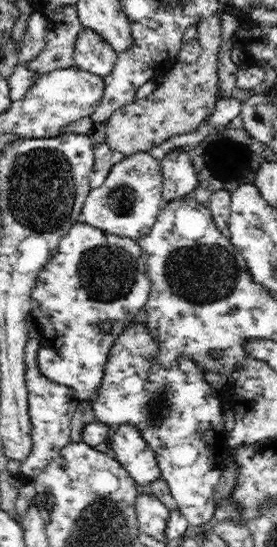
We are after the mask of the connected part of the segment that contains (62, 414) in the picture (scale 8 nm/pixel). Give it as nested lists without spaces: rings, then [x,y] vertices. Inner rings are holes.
[[[29,339],[25,347],[25,380],[28,390],[28,408],[31,421],[32,451],[24,459],[19,468],[19,474],[36,478],[50,463],[51,459],[59,455],[62,447],[71,441],[70,429],[72,415],[78,406],[78,397],[69,387],[61,383],[50,381],[40,370],[37,355],[40,353],[42,339]]]

